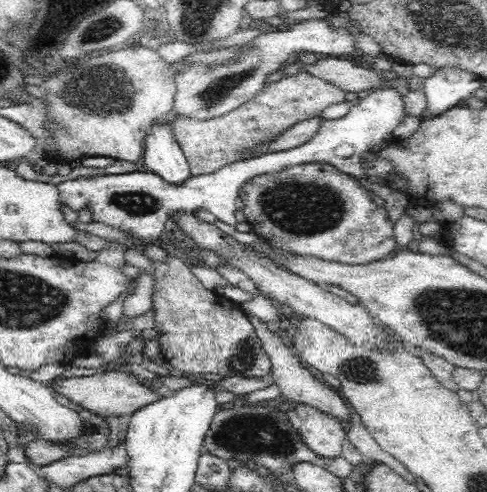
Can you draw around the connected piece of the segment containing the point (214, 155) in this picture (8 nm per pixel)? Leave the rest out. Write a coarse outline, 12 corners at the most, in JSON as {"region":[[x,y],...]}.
{"region":[[301,70],[208,122],[176,120],[169,136],[192,177],[234,163],[344,101]]}

